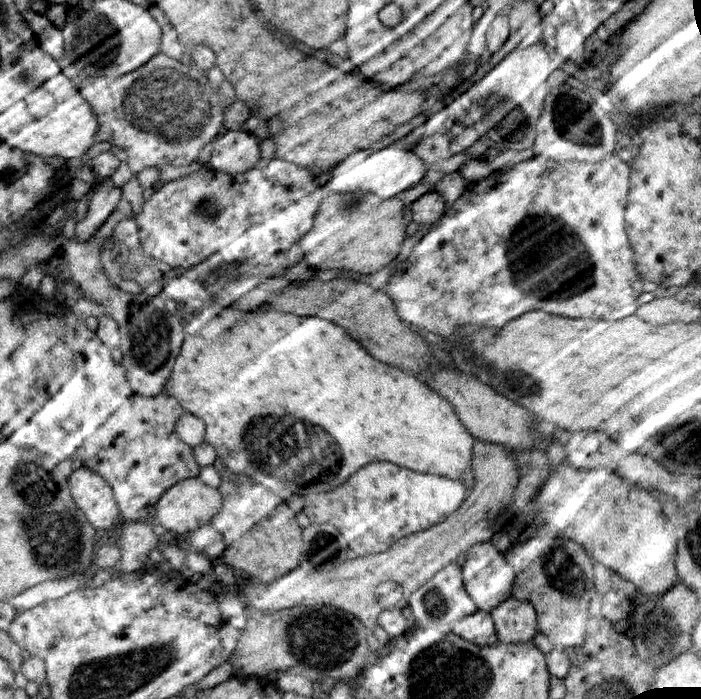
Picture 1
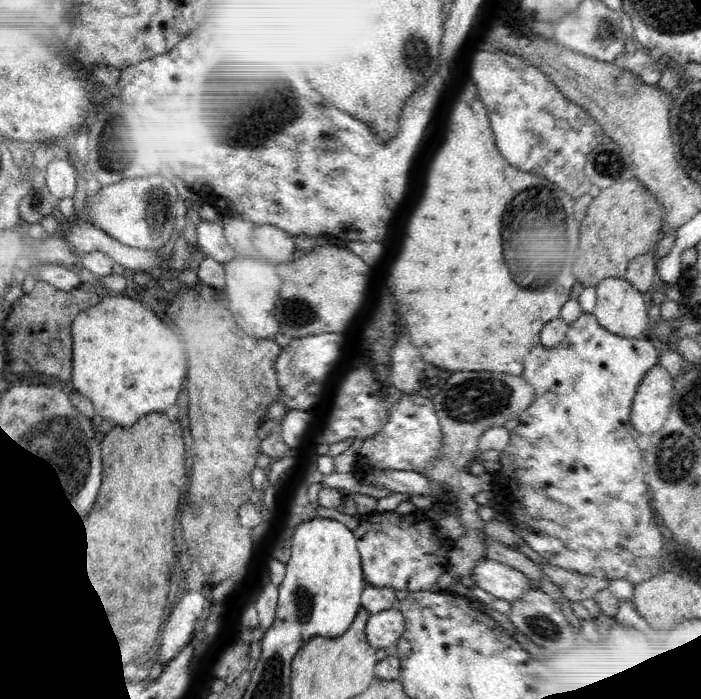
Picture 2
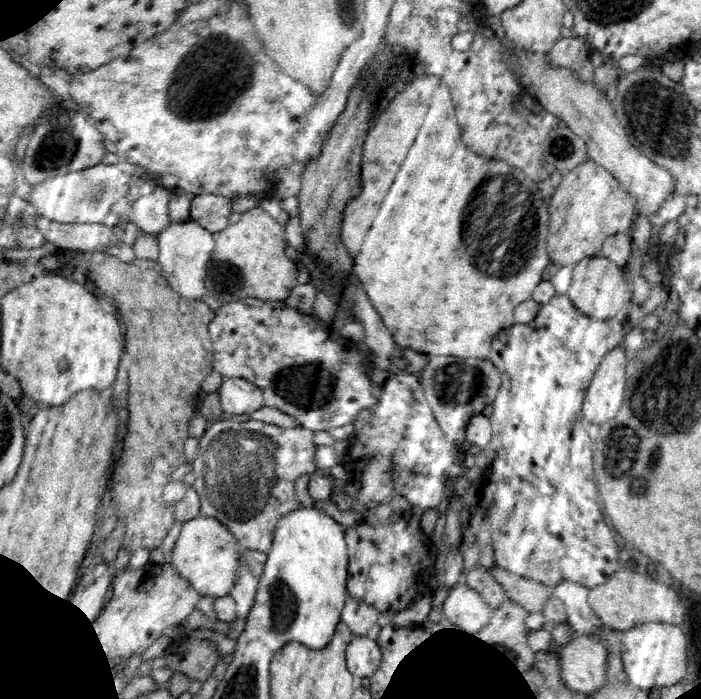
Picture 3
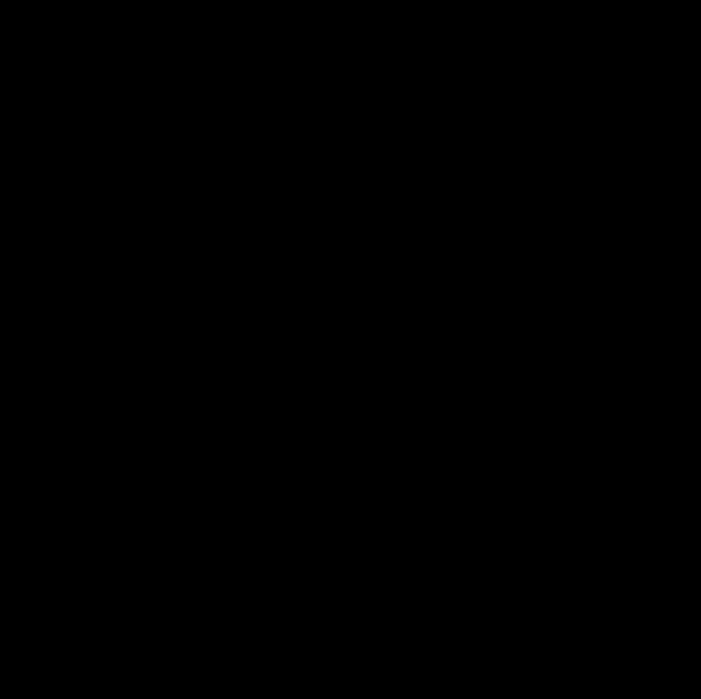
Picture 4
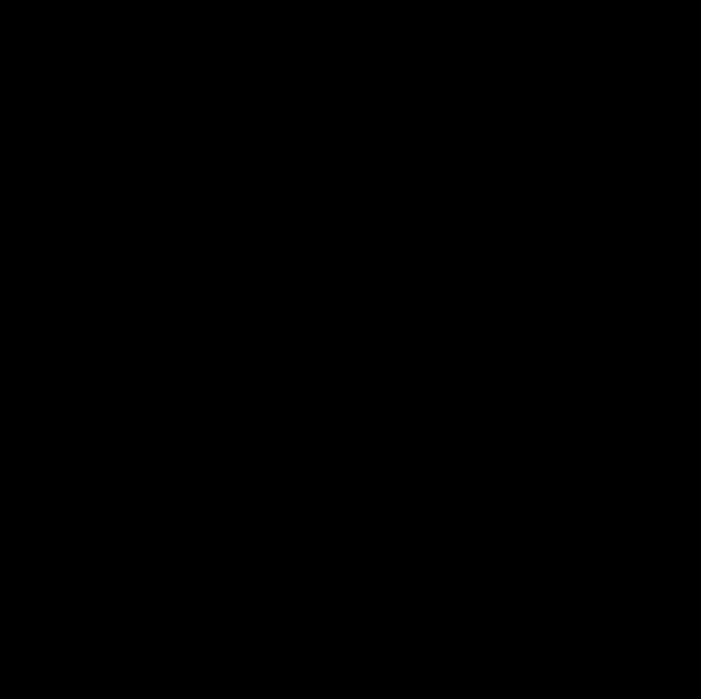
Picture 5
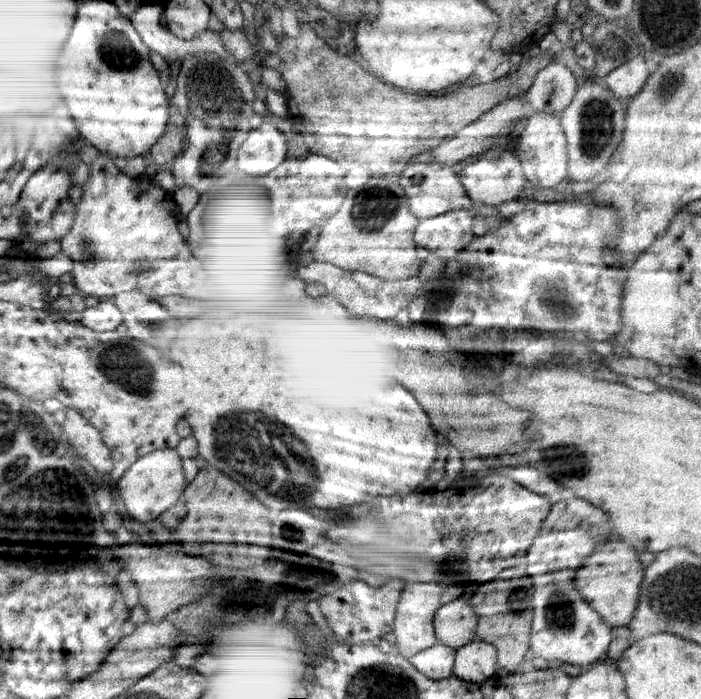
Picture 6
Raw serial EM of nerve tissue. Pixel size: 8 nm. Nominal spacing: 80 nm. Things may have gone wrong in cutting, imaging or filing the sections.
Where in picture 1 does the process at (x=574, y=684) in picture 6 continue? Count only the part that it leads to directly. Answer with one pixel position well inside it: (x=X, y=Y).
(x=679, y=681)

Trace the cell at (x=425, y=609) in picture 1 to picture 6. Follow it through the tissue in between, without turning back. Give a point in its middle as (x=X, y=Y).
(x=413, y=629)

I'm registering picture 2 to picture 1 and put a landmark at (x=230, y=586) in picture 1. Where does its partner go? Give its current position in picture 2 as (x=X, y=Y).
(x=679, y=231)

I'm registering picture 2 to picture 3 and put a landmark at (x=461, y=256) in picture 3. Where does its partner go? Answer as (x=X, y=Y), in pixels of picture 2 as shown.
(x=503, y=269)

